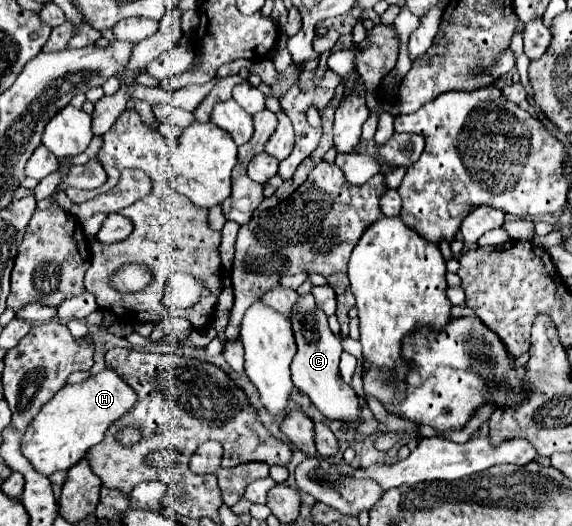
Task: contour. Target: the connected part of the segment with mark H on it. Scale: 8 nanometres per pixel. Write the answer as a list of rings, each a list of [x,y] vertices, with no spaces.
[[[109,368],[81,384],[67,384],[31,420],[21,440],[21,452],[31,466],[45,476],[59,470],[69,470],[85,458],[91,446],[103,440],[105,430],[121,418],[121,414],[125,414],[135,400],[137,398],[133,390],[129,390],[129,384],[121,382],[121,378],[117,378],[117,374]]]

